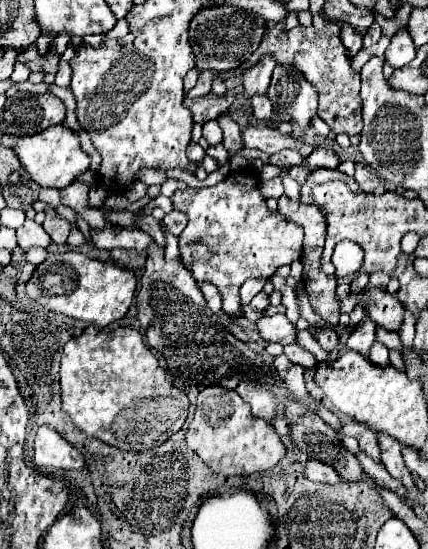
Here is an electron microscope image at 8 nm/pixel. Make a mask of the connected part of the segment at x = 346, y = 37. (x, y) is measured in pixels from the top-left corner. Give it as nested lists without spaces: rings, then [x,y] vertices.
[[[341,24],[341,34],[339,34],[343,46],[347,48],[347,52],[351,56],[355,56],[359,50],[361,50],[361,44],[363,44],[363,38],[361,38],[361,32],[357,32],[355,28],[347,26],[347,24]]]

